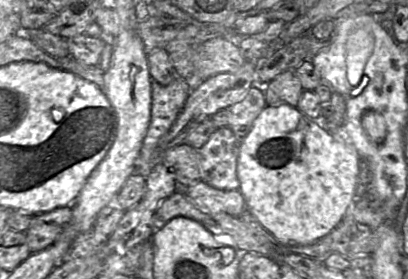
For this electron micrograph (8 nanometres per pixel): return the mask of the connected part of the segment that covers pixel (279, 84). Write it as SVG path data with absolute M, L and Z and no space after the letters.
M294 71L284 72L264 86L267 105L287 104L297 108L304 89Z

